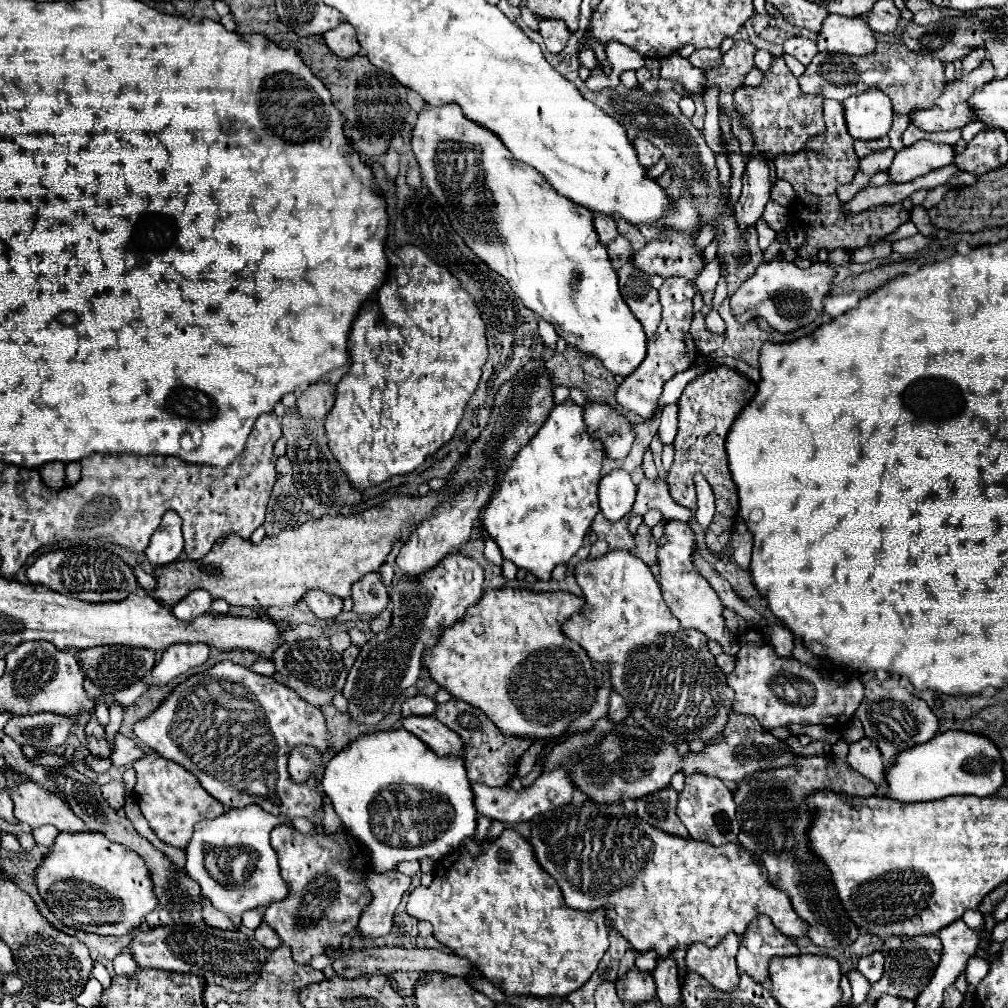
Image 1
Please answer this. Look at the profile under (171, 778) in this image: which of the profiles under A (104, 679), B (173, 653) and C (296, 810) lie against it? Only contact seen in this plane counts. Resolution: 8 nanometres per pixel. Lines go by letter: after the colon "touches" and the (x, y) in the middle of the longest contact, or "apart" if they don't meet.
A: apart
B: apart
C: touches (191, 774)

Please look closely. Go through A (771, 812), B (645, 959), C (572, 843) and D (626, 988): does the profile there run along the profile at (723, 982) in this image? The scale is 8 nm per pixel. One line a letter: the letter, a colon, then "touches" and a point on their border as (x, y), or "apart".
A: apart
B: apart
C: touches (716, 944)
D: apart

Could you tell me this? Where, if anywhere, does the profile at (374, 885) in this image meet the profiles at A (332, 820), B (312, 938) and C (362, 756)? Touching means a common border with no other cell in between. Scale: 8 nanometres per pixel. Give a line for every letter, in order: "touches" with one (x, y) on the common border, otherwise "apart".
A: apart
B: touches (370, 900)
C: touches (381, 872)

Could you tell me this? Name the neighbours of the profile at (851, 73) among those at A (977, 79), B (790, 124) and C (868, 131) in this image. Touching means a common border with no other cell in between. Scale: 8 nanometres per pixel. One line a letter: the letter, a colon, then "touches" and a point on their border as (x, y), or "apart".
A: touches (933, 103)
B: touches (806, 92)
C: touches (874, 88)

